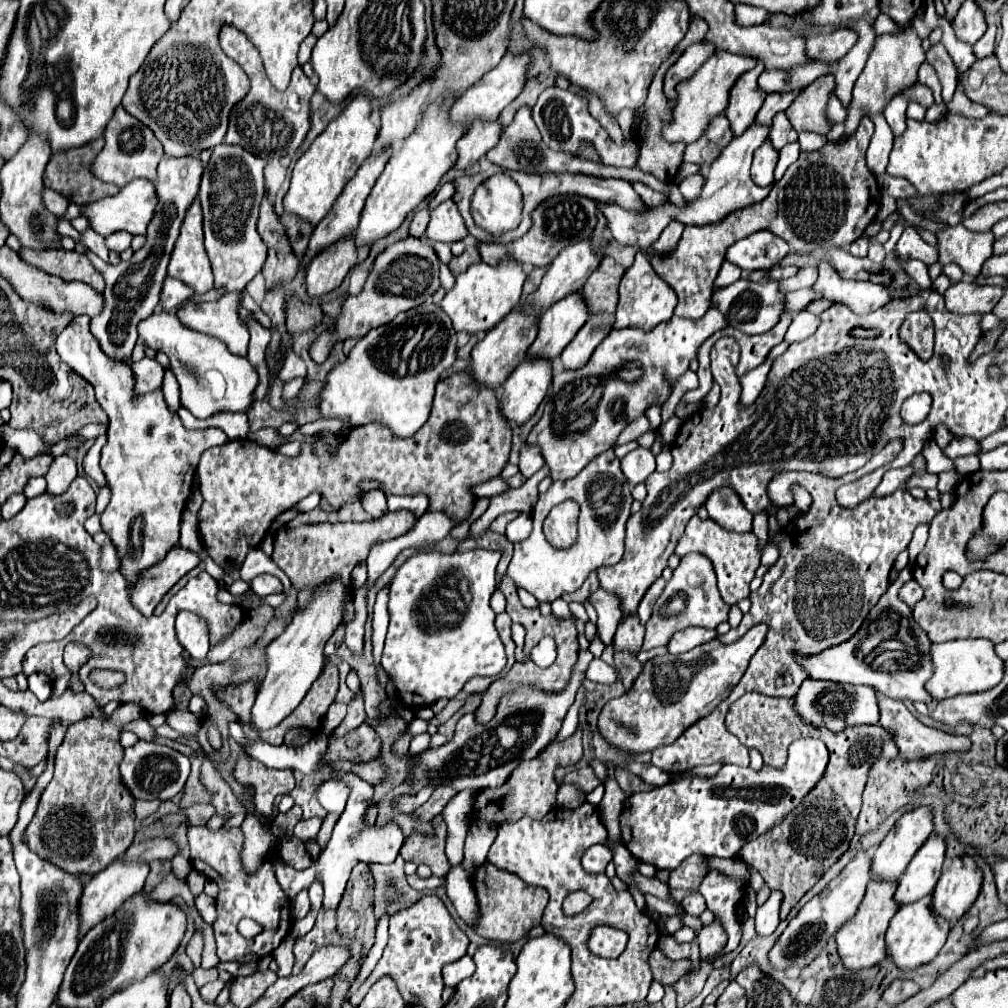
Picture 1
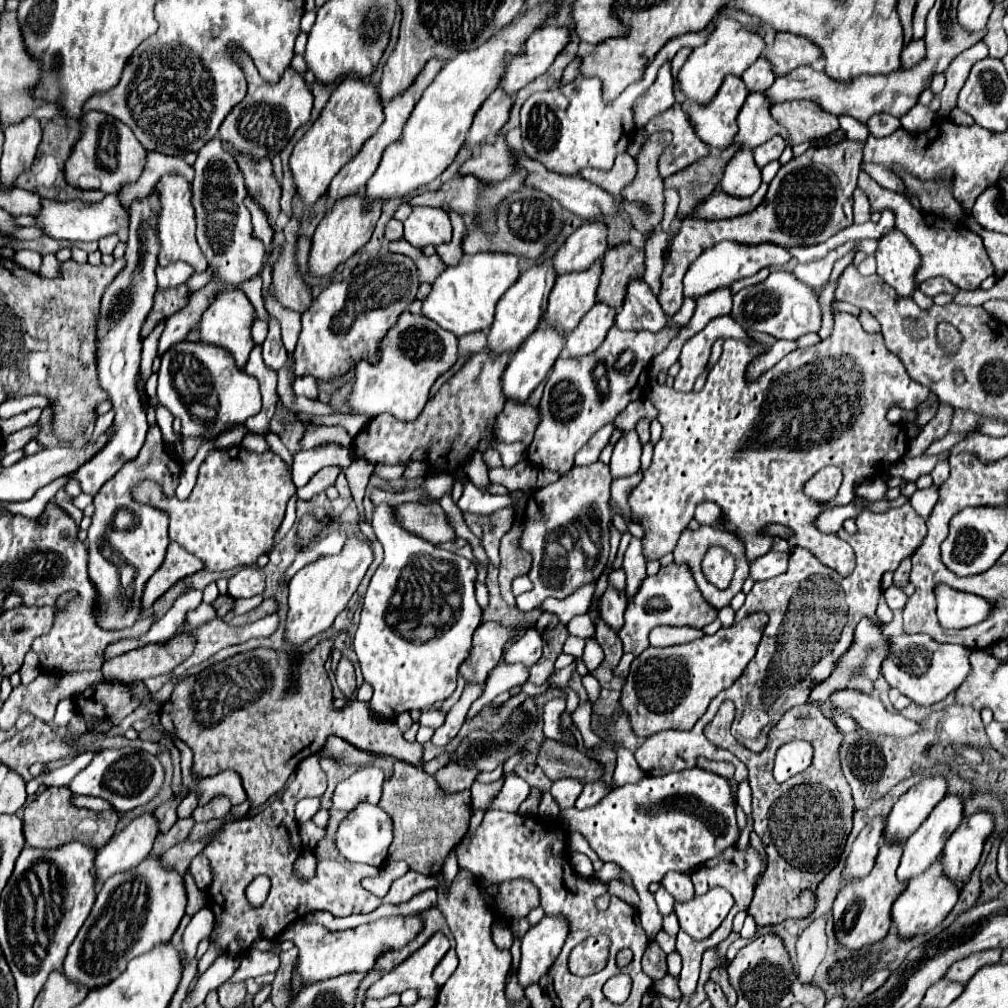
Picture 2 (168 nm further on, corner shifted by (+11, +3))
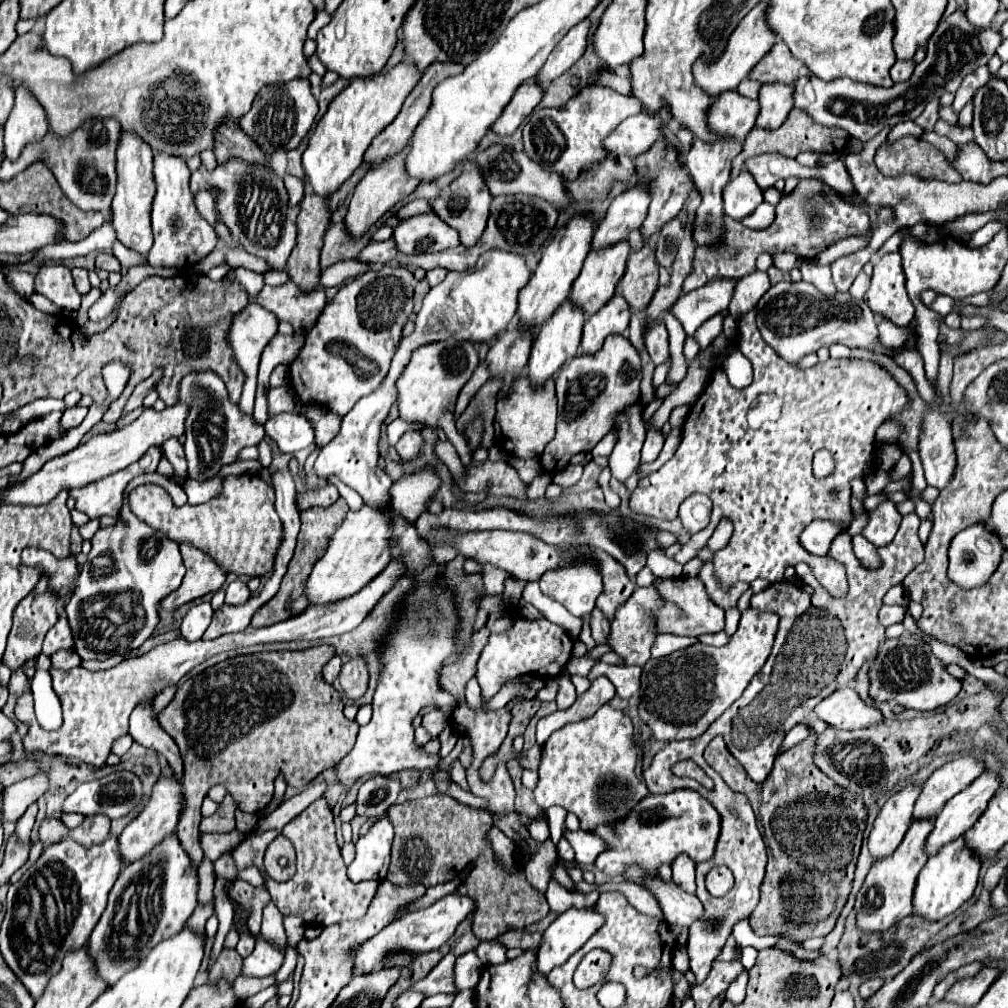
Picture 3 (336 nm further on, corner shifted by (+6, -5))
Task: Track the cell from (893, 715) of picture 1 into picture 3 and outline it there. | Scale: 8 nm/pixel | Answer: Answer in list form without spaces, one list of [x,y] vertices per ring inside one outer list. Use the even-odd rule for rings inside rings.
[[[838,688],[830,698],[824,698],[814,712],[822,722],[840,730],[856,730],[882,718],[880,710],[864,704],[852,688]]]

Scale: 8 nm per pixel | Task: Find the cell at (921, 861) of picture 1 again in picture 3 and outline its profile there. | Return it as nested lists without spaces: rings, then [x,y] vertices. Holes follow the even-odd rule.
[[[982,772],[968,788],[958,792],[954,798],[946,802],[942,812],[936,818],[936,826],[926,842],[928,856],[936,854],[938,848],[958,836],[962,836],[966,830],[970,830],[976,820],[986,810],[990,798],[1000,788],[1000,776],[996,772]]]

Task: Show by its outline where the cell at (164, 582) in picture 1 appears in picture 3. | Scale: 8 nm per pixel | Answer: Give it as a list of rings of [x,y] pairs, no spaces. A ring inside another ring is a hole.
[[[182,542],[180,546],[182,560],[186,566],[186,578],[174,594],[168,594],[162,600],[164,610],[176,610],[182,604],[188,604],[200,596],[206,596],[208,592],[216,592],[222,588],[226,580],[226,572],[200,548],[190,546],[188,542]]]

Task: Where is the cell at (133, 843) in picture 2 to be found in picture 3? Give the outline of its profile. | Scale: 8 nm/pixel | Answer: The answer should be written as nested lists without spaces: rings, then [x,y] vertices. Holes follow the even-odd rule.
[[[160,776],[160,780],[152,788],[152,794],[150,794],[150,800],[146,802],[146,806],[124,828],[124,832],[118,838],[120,840],[120,854],[122,854],[124,862],[130,864],[130,862],[142,858],[142,854],[150,852],[152,846],[156,846],[158,842],[162,842],[162,838],[166,838],[166,834],[172,834],[176,830],[182,806],[184,806],[184,794],[182,794],[180,782],[176,778],[164,778],[164,776]]]

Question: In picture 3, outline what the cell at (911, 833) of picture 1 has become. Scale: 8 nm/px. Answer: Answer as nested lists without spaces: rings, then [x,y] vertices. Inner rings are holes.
[[[954,758],[940,766],[926,782],[914,804],[914,818],[936,816],[942,806],[968,784],[972,784],[986,770],[984,762],[978,758]]]

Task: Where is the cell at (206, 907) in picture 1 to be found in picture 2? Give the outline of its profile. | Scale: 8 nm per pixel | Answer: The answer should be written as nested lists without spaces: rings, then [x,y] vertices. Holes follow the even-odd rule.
[[[205,906],[191,918],[191,922],[187,924],[183,932],[183,956],[185,956],[183,966],[187,966],[195,958],[197,944],[209,938],[211,930],[213,930],[213,912]]]

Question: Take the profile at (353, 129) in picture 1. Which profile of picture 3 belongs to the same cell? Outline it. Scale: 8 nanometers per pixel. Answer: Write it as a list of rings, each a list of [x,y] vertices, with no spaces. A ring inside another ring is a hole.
[[[400,62],[386,74],[376,74],[372,78],[356,78],[344,88],[328,106],[328,112],[316,124],[308,148],[302,156],[304,172],[310,186],[320,196],[334,194],[362,164],[364,152],[370,142],[398,116],[406,96],[422,78],[422,72],[410,64]]]

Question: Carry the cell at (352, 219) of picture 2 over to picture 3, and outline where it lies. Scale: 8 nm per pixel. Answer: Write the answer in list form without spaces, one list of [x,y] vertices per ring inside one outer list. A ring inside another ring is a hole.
[[[406,150],[394,154],[392,158],[382,160],[380,164],[376,164],[372,170],[368,170],[368,174],[362,178],[362,182],[356,186],[356,192],[352,196],[348,214],[344,218],[348,232],[354,238],[360,238],[368,228],[372,228],[396,202],[404,200],[408,194],[412,194],[416,190],[416,186],[420,184],[418,178],[410,178],[406,174]]]

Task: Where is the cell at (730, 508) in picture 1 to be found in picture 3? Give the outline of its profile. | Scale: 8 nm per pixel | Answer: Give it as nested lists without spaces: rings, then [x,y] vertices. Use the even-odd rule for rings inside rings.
[[[694,494],[680,506],[680,520],[690,534],[704,530],[710,522],[712,500],[704,494]]]

